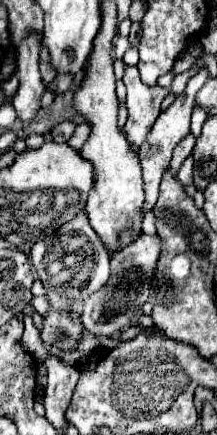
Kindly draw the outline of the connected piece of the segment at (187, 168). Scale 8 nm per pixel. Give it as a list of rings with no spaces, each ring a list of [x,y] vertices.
[[[187,157],[187,159],[183,161],[177,179],[179,179],[183,185],[193,185],[193,157]]]

